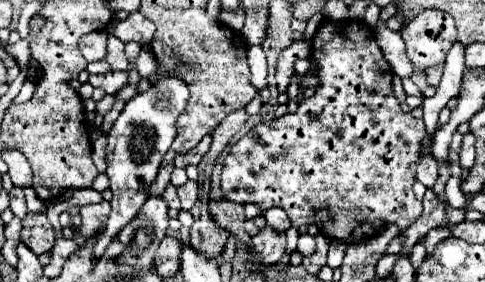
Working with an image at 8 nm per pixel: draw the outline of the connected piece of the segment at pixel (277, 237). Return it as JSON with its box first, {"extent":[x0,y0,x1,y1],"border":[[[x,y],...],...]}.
{"extent":[253,225,287,263],"border":[[[265,225],[253,239],[253,249],[259,253],[263,263],[277,263],[283,255],[287,255],[287,239],[285,231],[275,231],[271,225]]]}

